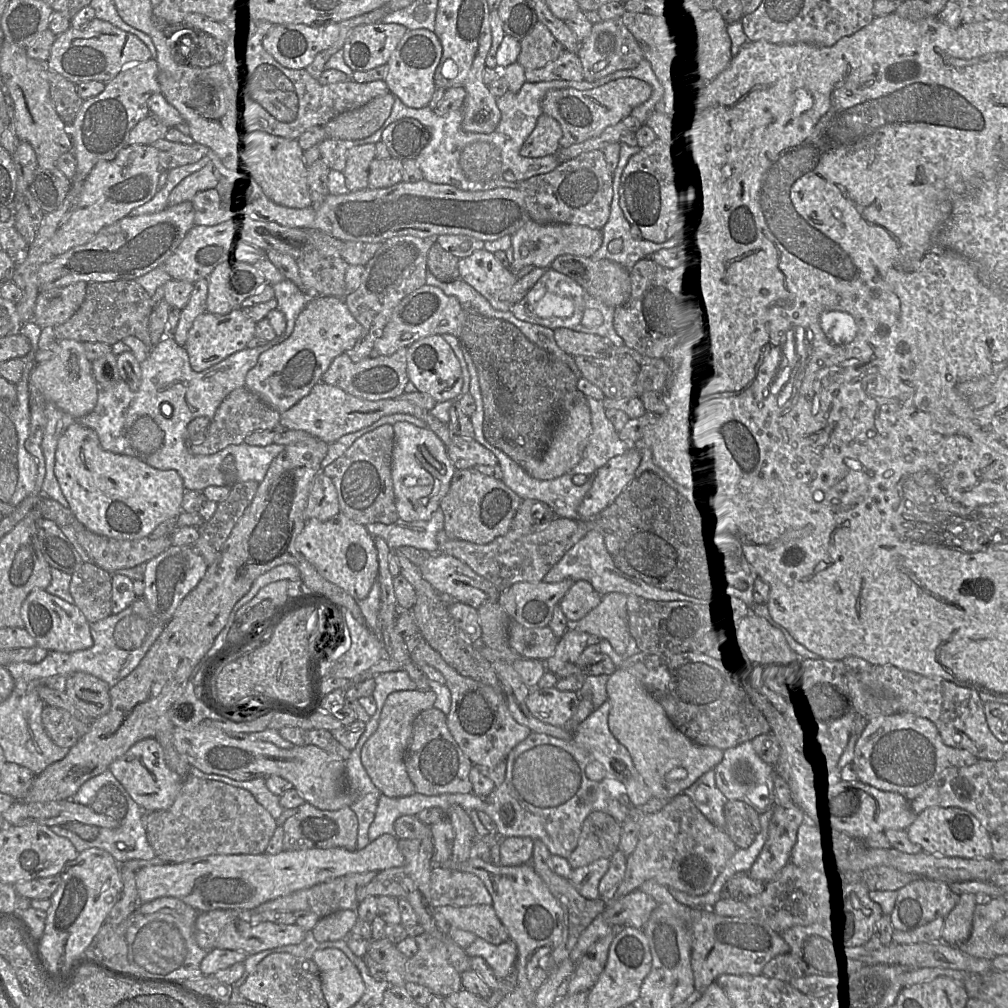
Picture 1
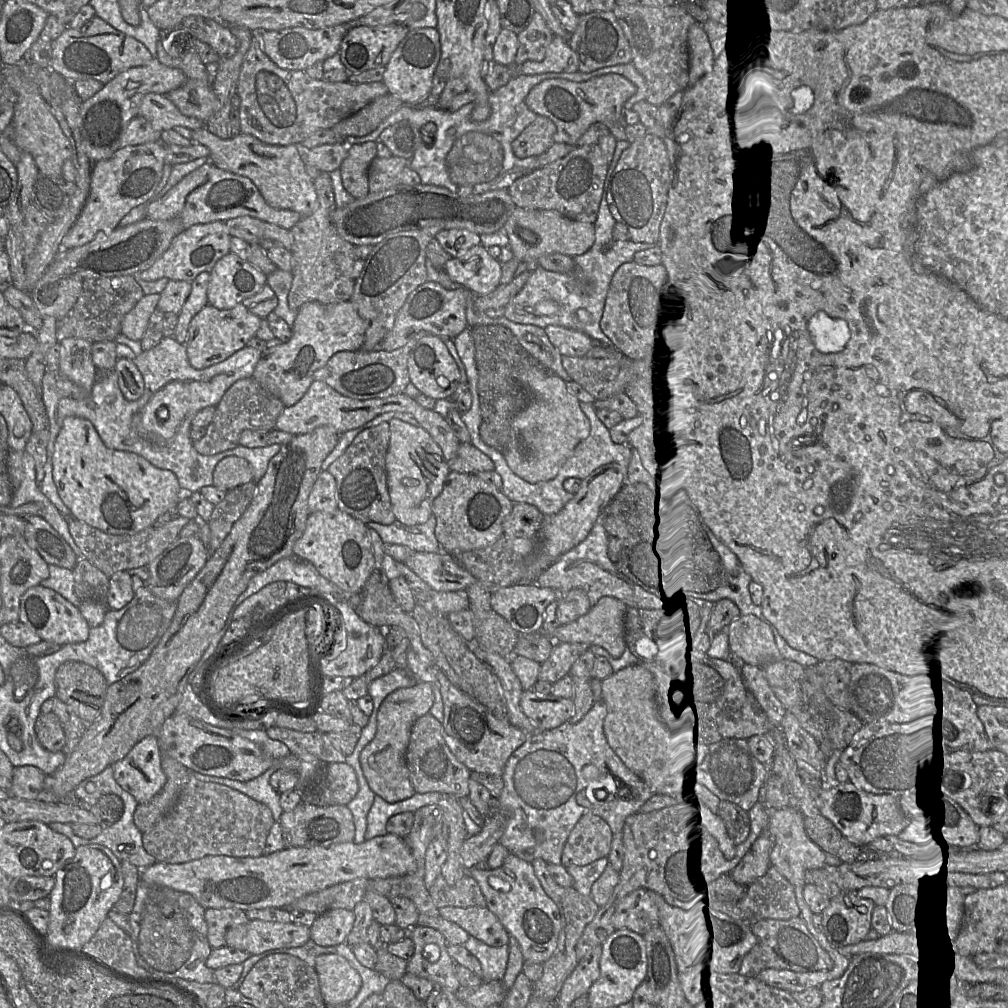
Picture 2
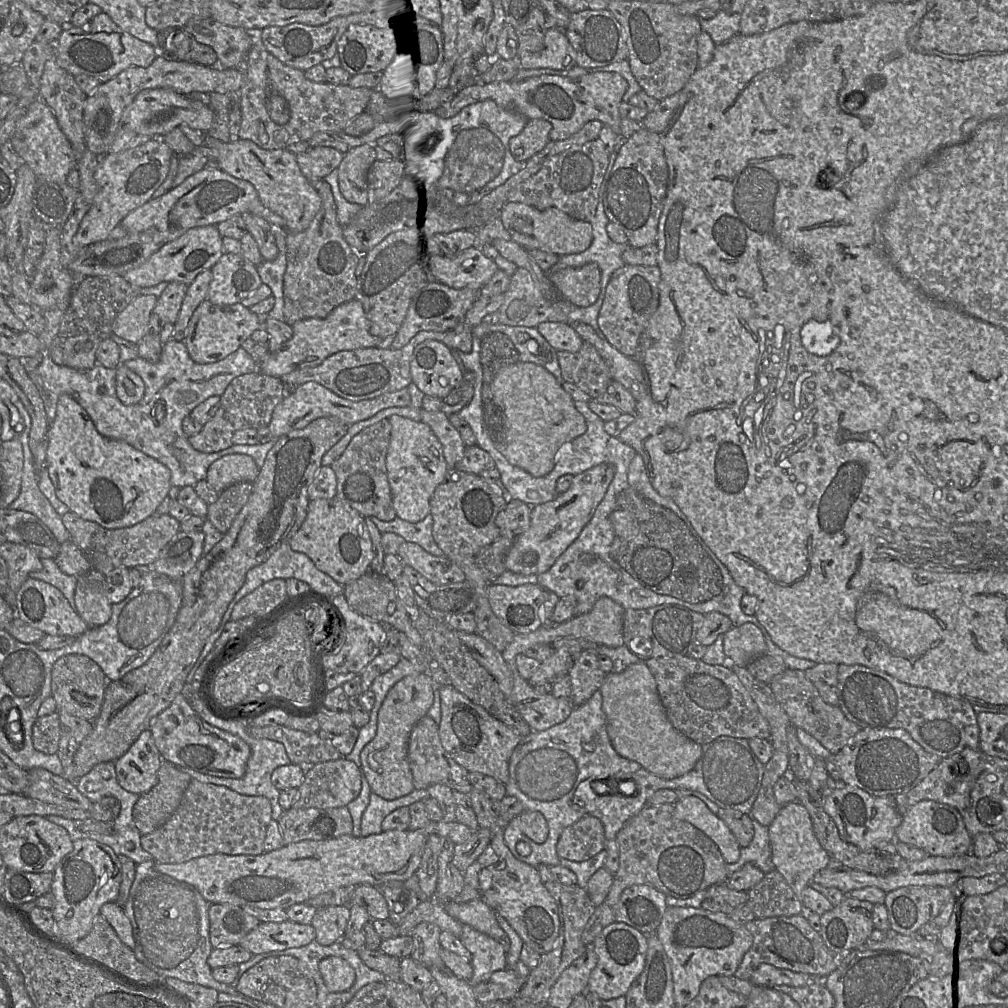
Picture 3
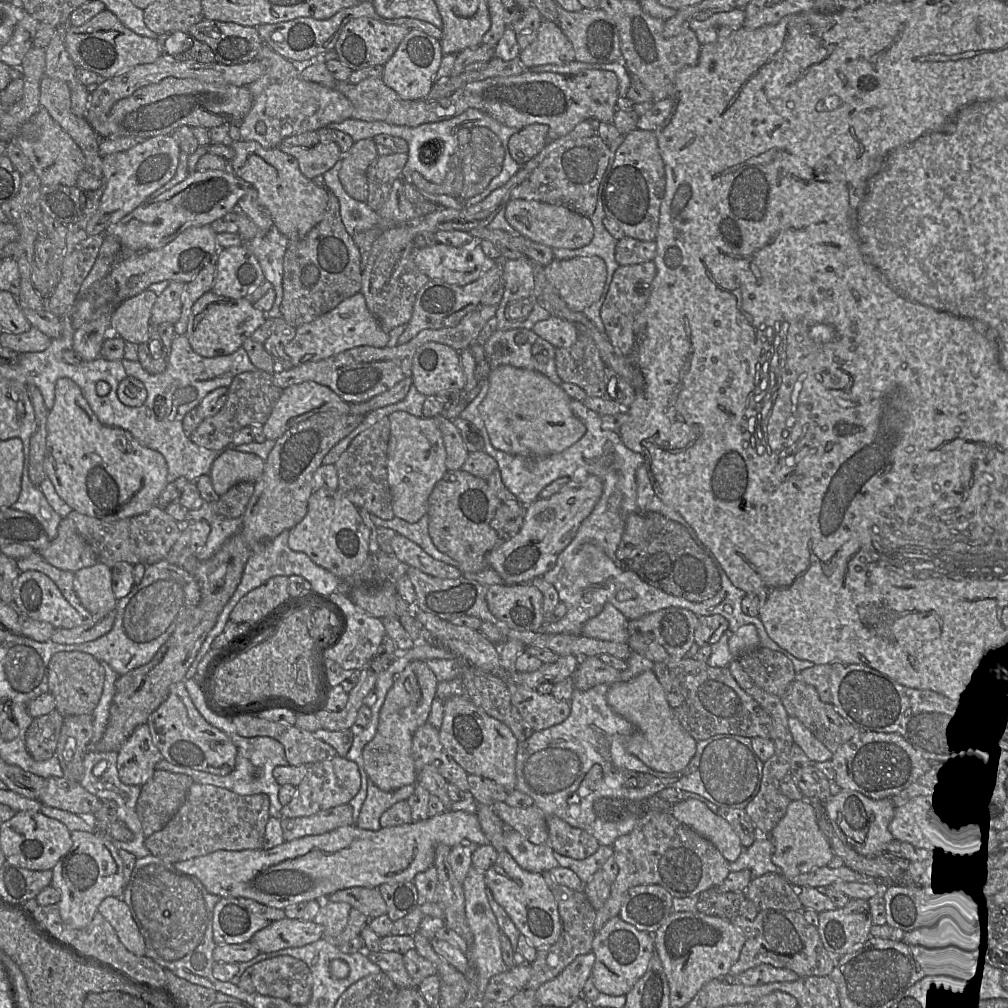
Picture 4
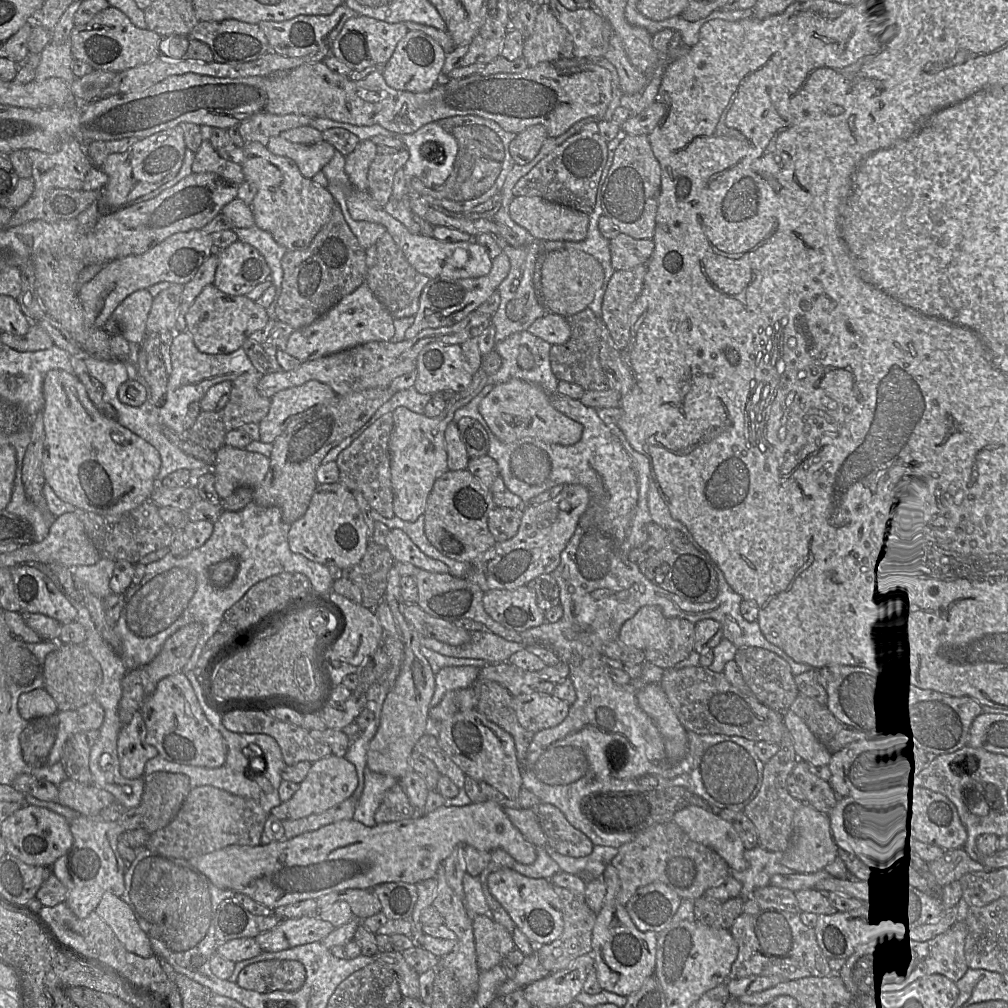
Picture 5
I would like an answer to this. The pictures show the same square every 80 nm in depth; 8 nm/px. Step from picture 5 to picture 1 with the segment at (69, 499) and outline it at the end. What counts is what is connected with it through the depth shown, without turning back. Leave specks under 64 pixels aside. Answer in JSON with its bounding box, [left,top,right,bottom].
[54,423,185,540]

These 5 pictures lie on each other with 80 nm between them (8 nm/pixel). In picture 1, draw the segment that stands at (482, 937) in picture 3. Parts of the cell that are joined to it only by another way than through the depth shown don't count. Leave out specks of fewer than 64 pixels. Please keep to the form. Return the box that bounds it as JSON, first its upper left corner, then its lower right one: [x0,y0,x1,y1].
[465,937,518,979]

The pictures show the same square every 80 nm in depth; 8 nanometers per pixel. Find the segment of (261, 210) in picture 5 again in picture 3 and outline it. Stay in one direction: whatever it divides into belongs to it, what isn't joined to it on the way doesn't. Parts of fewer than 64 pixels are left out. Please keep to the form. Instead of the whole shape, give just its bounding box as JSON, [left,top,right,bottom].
[204,132,322,233]

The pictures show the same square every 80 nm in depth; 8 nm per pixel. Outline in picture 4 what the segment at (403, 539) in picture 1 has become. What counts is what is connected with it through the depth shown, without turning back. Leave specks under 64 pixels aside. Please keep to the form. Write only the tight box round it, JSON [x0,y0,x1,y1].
[370,514,460,569]

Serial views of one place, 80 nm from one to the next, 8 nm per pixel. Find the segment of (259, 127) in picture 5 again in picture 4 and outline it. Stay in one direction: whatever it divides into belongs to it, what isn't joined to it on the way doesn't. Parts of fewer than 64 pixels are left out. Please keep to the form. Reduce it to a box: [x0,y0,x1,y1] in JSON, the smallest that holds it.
[239,44,353,149]

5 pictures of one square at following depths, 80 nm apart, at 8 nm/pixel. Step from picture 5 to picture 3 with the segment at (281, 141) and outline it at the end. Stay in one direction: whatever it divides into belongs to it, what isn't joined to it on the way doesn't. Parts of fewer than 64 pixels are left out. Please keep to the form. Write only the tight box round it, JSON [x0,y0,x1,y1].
[296,147,344,182]

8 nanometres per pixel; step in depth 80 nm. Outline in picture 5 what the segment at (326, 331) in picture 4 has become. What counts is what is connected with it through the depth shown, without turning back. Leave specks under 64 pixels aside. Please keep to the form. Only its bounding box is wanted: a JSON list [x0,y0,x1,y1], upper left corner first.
[286,281,394,363]

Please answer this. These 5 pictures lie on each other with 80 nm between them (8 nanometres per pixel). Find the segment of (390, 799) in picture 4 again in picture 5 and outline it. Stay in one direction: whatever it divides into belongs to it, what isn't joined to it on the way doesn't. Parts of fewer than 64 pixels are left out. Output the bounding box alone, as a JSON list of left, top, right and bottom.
[353,767,398,827]

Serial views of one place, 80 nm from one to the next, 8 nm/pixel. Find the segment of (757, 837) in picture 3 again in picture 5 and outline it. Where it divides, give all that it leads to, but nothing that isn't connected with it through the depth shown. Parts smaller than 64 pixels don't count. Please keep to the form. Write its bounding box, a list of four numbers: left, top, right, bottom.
[731,845,793,900]

